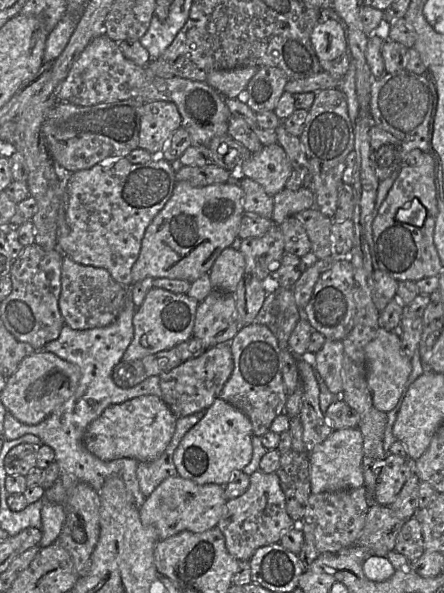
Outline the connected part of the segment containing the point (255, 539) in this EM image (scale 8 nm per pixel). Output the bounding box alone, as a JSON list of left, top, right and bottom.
[217,470,295,561]

